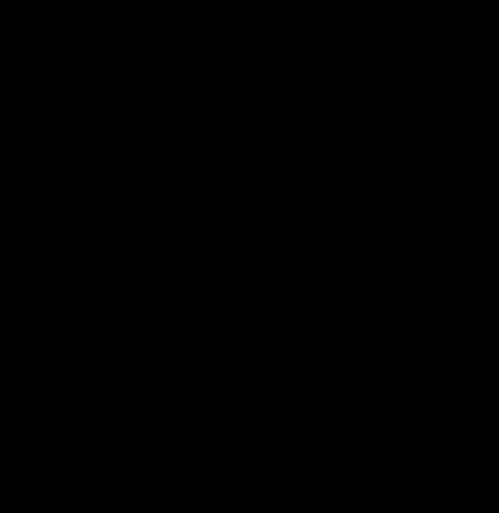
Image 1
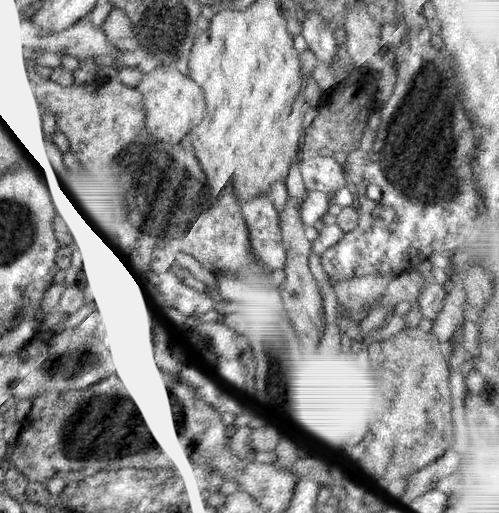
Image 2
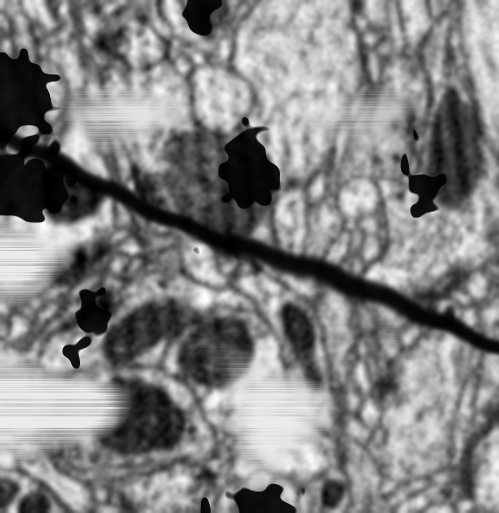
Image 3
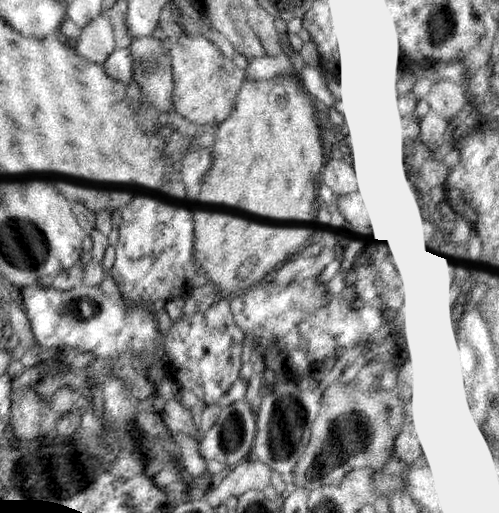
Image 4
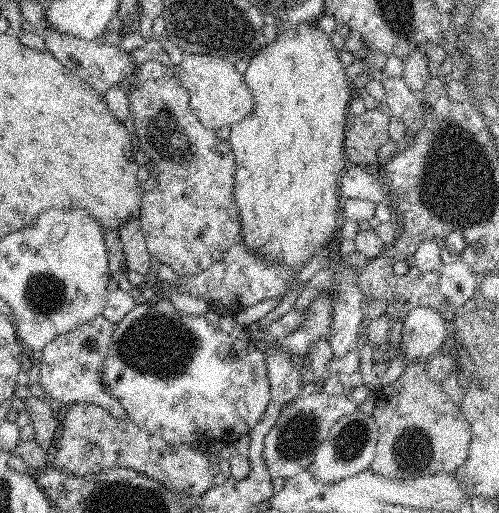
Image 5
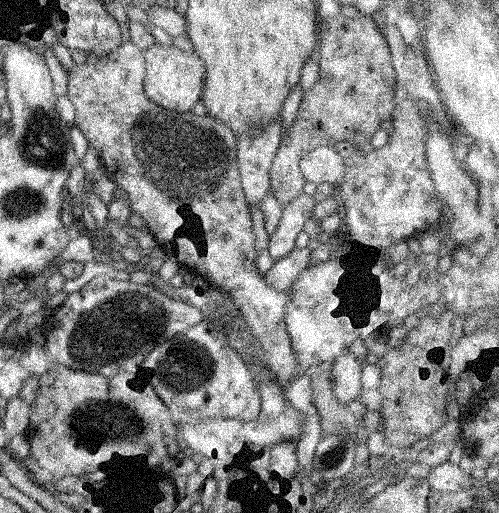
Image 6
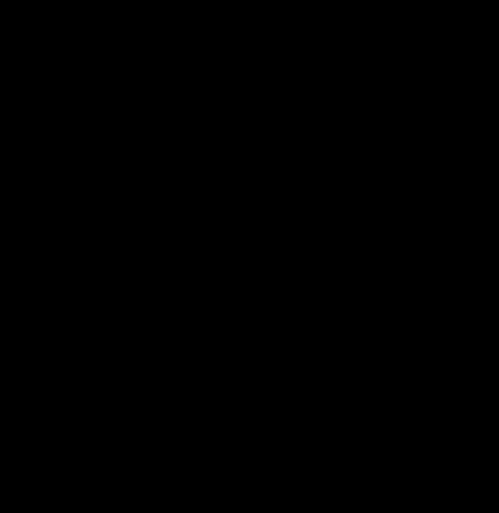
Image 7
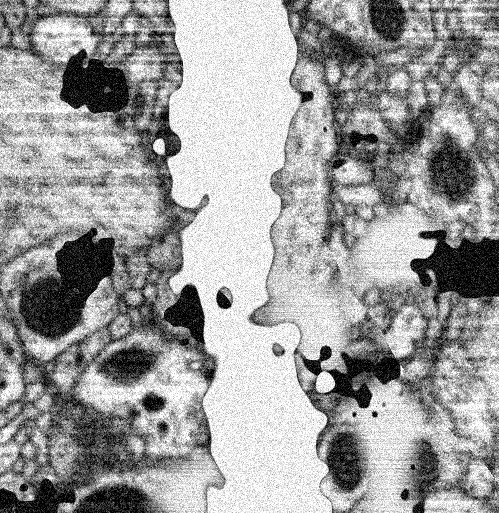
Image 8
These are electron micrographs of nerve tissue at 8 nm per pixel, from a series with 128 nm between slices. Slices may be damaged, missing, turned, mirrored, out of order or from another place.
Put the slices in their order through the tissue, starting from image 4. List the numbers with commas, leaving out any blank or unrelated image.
4, 8, 5, 2, 3, 6

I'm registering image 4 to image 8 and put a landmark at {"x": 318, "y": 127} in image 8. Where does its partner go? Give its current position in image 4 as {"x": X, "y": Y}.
{"x": 316, "y": 133}

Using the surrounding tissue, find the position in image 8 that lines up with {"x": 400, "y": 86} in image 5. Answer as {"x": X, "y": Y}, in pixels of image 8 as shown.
{"x": 392, "y": 75}

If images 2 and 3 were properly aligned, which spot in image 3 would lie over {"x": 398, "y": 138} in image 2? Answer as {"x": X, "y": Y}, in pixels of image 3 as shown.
{"x": 431, "y": 168}

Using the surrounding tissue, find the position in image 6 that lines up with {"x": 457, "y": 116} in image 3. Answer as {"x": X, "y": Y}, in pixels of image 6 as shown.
{"x": 411, "y": 82}

